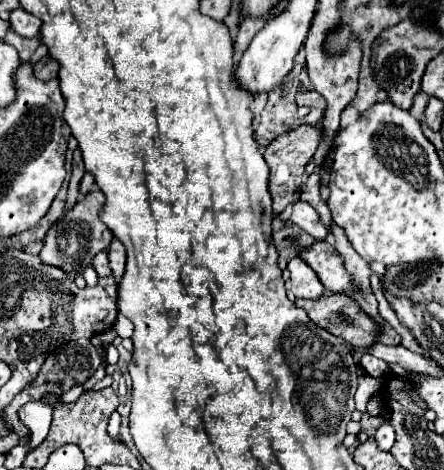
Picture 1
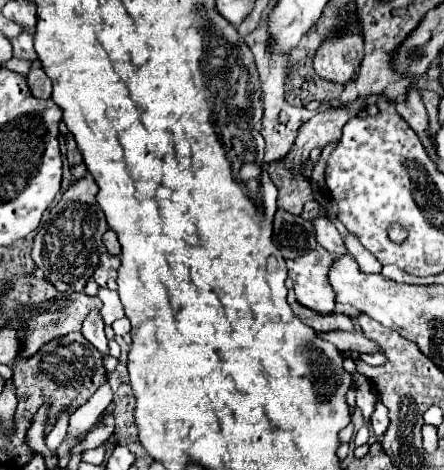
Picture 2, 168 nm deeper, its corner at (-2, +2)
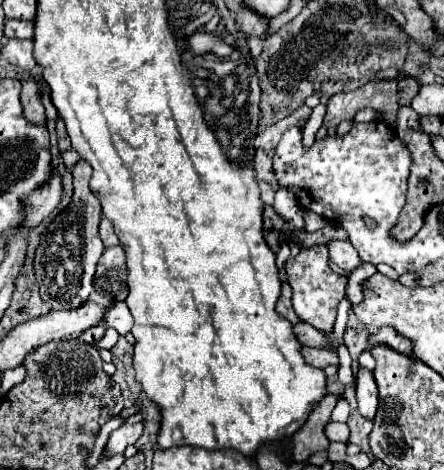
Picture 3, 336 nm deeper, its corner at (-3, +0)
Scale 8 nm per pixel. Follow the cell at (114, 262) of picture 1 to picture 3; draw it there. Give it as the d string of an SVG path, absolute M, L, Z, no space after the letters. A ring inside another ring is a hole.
M105 217L101 219L101 225L99 225L99 237L101 237L101 241L103 241L105 247L119 245L119 239L117 239L117 235L115 235L115 231L113 231L113 225L111 225L111 221L105 219Z

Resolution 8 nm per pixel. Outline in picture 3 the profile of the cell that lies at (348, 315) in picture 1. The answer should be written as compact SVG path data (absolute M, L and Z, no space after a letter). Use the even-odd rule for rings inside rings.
M283 281L281 295L279 295L279 299L277 299L275 311L277 311L281 317L285 317L287 321L291 321L291 323L299 323L299 317L295 315L293 307L291 307L291 287L289 287L287 281Z

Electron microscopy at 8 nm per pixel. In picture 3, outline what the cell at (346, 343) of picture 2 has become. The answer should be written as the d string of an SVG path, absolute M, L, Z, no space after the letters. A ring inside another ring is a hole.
M297 323L295 325L295 335L297 335L297 341L307 345L307 347L323 347L323 341L327 339L325 333L317 331L315 327L311 327L307 323Z

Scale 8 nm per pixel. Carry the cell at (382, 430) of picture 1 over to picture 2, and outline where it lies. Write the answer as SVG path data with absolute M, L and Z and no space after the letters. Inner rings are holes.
M378 401L376 403L376 411L372 413L372 431L376 433L376 437L382 437L386 431L388 431L388 427L390 427L390 419L388 419L388 409Z

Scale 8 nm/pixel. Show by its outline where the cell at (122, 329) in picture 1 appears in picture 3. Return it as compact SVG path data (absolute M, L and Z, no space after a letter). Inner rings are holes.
M107 327L107 329L105 329L105 335L95 343L95 347L97 347L97 349L111 349L111 347L117 343L117 339L119 339L119 333L117 333L115 329Z

